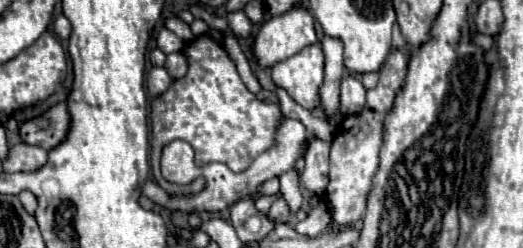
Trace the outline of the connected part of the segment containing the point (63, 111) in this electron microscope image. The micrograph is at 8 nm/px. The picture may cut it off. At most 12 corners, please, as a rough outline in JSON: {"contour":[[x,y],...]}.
{"contour":[[67,105],[23,123],[23,141],[49,151],[67,135]]}

